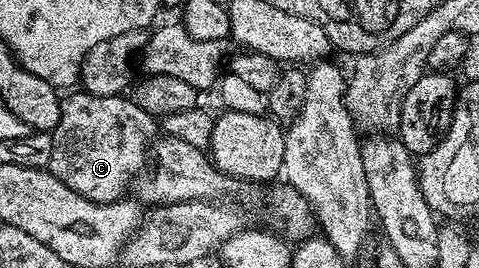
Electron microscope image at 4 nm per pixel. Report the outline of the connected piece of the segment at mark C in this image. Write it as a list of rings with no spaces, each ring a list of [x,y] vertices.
[[[74,90],[67,96],[70,97],[62,100],[60,122],[54,127],[52,133],[52,158],[48,165],[49,172],[68,190],[74,190],[76,194],[97,204],[111,204],[113,200],[123,199],[132,181],[147,167],[148,153],[156,140],[155,117],[140,110],[140,106],[125,95],[93,96],[81,90]]]

